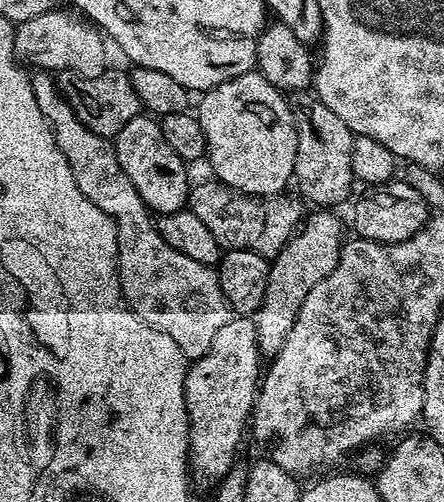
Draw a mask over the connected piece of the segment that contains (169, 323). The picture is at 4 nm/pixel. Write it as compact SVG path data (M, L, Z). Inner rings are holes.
M37 70L29 81L35 102L39 102L39 110L49 123L63 158L67 158L79 190L115 222L117 277L126 304L144 324L174 340L186 361L198 360L207 354L215 334L231 319L231 309L216 271L210 265L195 262L195 258L187 258L187 254L179 254L175 246L167 246L149 208L139 198L139 190L135 190L131 178L119 166L114 141L95 134L79 119L57 89L56 79L44 70Z

